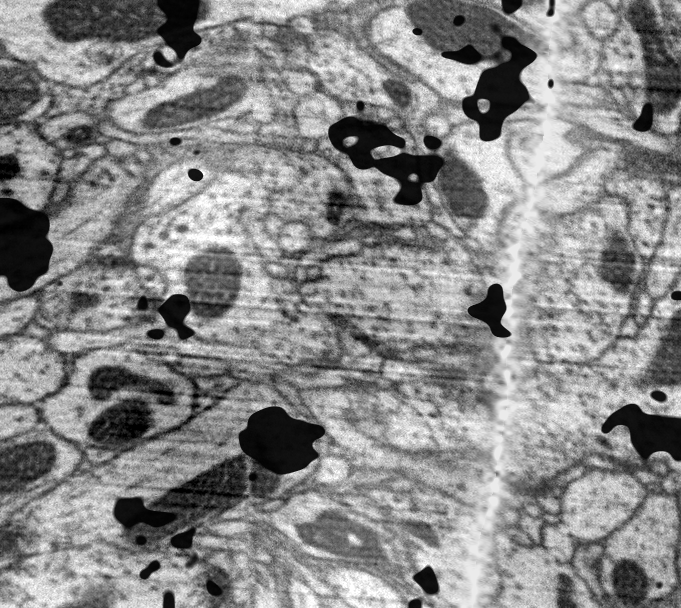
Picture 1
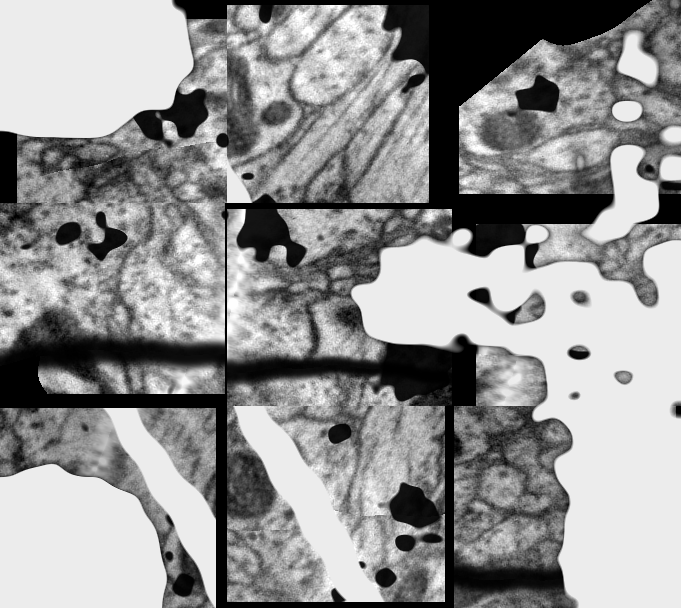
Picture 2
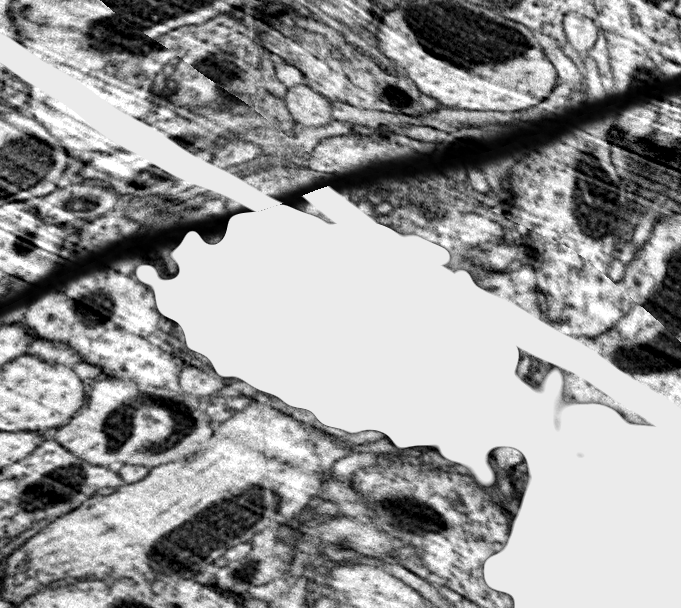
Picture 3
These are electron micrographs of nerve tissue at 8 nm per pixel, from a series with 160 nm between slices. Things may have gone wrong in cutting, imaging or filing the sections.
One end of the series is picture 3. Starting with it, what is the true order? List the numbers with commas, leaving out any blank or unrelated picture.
3, 1, 2

